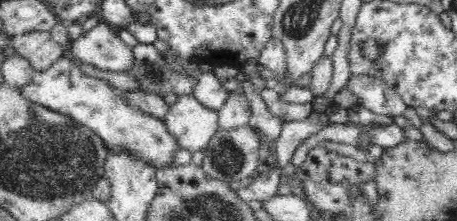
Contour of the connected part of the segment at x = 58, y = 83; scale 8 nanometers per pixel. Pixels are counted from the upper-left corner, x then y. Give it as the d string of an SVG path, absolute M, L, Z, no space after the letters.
M64 55L43 72L35 72L33 80L18 89L29 101L71 117L99 134L108 150L127 150L137 154L147 164L161 168L173 166L174 153L180 148L176 139L167 131L160 117L144 113L133 103L128 103L124 91L103 79L84 75Z

